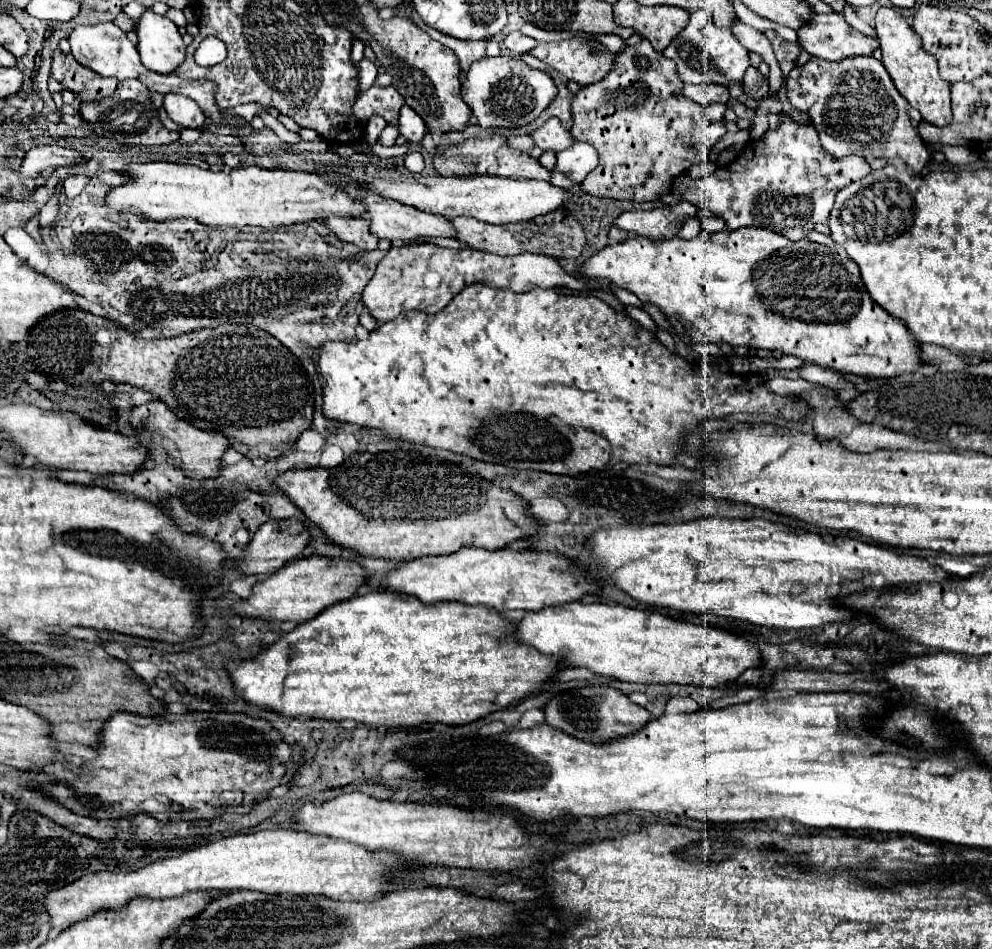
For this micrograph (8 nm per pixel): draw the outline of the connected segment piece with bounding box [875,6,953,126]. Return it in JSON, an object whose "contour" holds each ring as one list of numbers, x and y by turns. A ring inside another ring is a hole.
{"contour":[[883,6,877,12,875,20,877,20,875,30,877,30,877,38,881,42,881,54,883,54,881,62,887,68,899,94,909,102,909,106,913,106,921,112,925,122,929,122,933,126,951,124,953,114,951,114,951,102,949,102,949,82,945,82,939,76,935,58,923,50,917,32,907,24,907,20,897,10,887,8,887,6]]}

